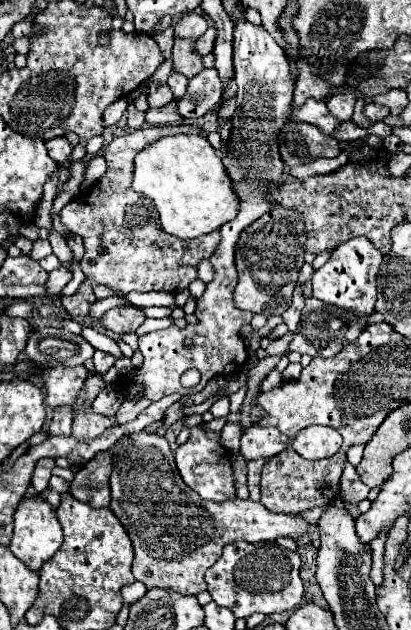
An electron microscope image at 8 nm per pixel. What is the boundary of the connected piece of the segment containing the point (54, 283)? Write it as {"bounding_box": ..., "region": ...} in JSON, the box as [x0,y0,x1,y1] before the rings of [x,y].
{"bounding_box":[47,269,71,293],"region":[[[55,269],[49,273],[47,277],[47,293],[61,293],[61,289],[69,283],[71,279],[71,273],[65,271],[65,269]]]}

